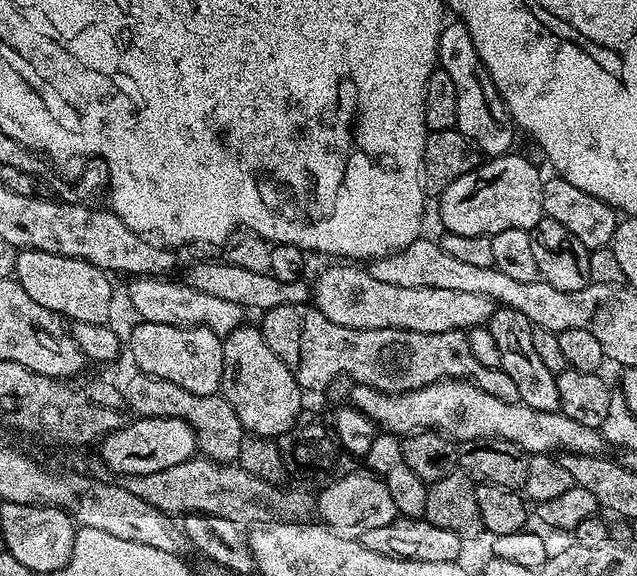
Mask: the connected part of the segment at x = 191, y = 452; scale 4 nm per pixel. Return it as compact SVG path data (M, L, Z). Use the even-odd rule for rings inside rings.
M133 417L125 421L121 430L115 430L99 443L100 458L116 474L124 474L128 478L141 478L166 468L174 468L183 462L197 457L198 447L196 433L186 420L177 418Z

